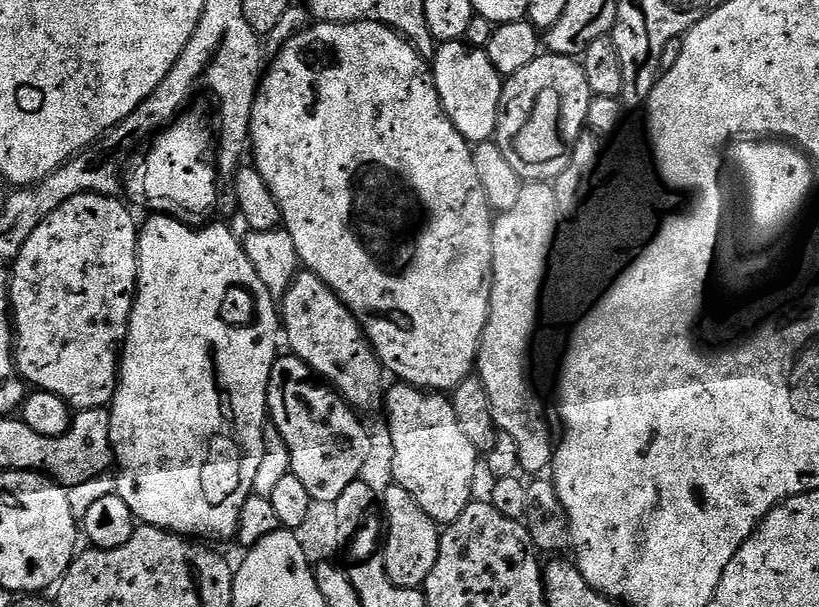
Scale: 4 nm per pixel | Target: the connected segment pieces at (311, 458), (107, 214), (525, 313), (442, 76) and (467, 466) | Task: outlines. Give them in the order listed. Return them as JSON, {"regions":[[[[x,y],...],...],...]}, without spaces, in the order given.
{"regions":[[[[291,354],[281,355],[270,370],[268,383],[268,414],[271,427],[282,434],[286,442],[286,450],[290,454],[291,475],[302,481],[302,486],[310,494],[317,505],[335,505],[338,498],[350,486],[350,482],[360,479],[363,466],[370,452],[370,432],[359,420],[357,409],[353,408],[335,388],[321,380],[306,362]]],[[[83,192],[70,202],[62,202],[26,238],[26,246],[22,246],[10,268],[17,371],[33,389],[54,394],[76,410],[108,408],[116,393],[120,354],[136,301],[140,241],[138,220],[132,217],[133,209],[122,201],[115,196]]],[[[548,182],[525,183],[517,204],[493,219],[494,262],[490,314],[475,366],[490,398],[490,410],[494,414],[497,429],[510,434],[518,450],[519,471],[529,472],[528,476],[532,478],[547,473],[552,467],[554,436],[550,431],[545,405],[534,382],[530,380],[528,359],[532,356],[532,340],[534,344],[538,336],[548,259],[552,256],[552,247],[556,244],[556,236],[558,240],[561,228],[558,201],[554,199],[552,184]]],[[[450,40],[437,47],[430,67],[438,98],[450,122],[454,122],[458,134],[462,134],[473,146],[489,143],[496,134],[504,80],[490,62],[487,51],[483,48],[473,48],[464,40]]],[[[403,382],[393,383],[393,388],[386,392],[386,400],[388,396],[388,420],[386,420],[386,427],[393,439],[393,481],[402,486],[402,490],[406,490],[414,498],[414,502],[418,502],[418,506],[422,506],[422,510],[426,510],[426,514],[431,520],[436,521],[437,525],[447,526],[454,522],[454,518],[458,518],[458,514],[462,514],[462,510],[466,510],[466,506],[472,503],[474,493],[472,493],[472,483],[476,480],[476,459],[478,453],[474,442],[470,442],[470,438],[466,438],[466,434],[462,434],[462,426],[458,426],[458,414],[454,414],[454,406],[451,399],[447,395],[439,392],[429,392],[422,388],[416,388],[413,384],[405,384]]]]}

